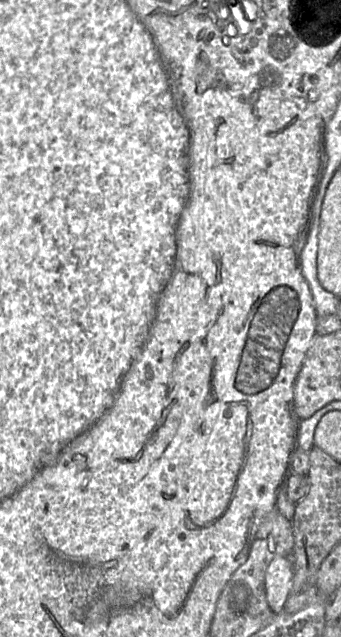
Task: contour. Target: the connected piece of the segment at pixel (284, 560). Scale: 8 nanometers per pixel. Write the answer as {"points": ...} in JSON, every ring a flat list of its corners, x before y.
{"points":[[277,557,269,564,265,575,266,601,274,614,284,611,293,584,293,565,287,557]]}

